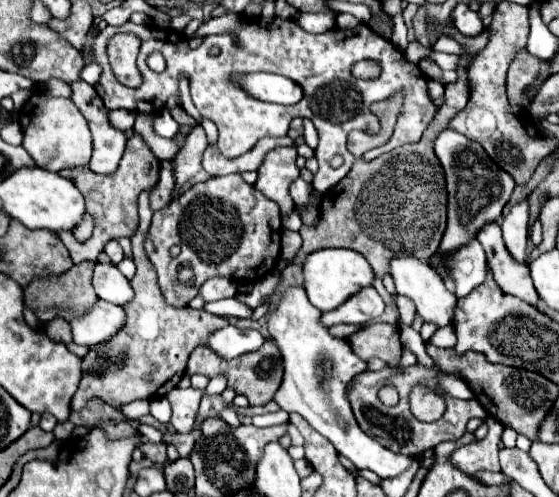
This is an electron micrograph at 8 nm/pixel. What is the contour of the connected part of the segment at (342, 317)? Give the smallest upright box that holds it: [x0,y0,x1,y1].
[320,287,386,327]

